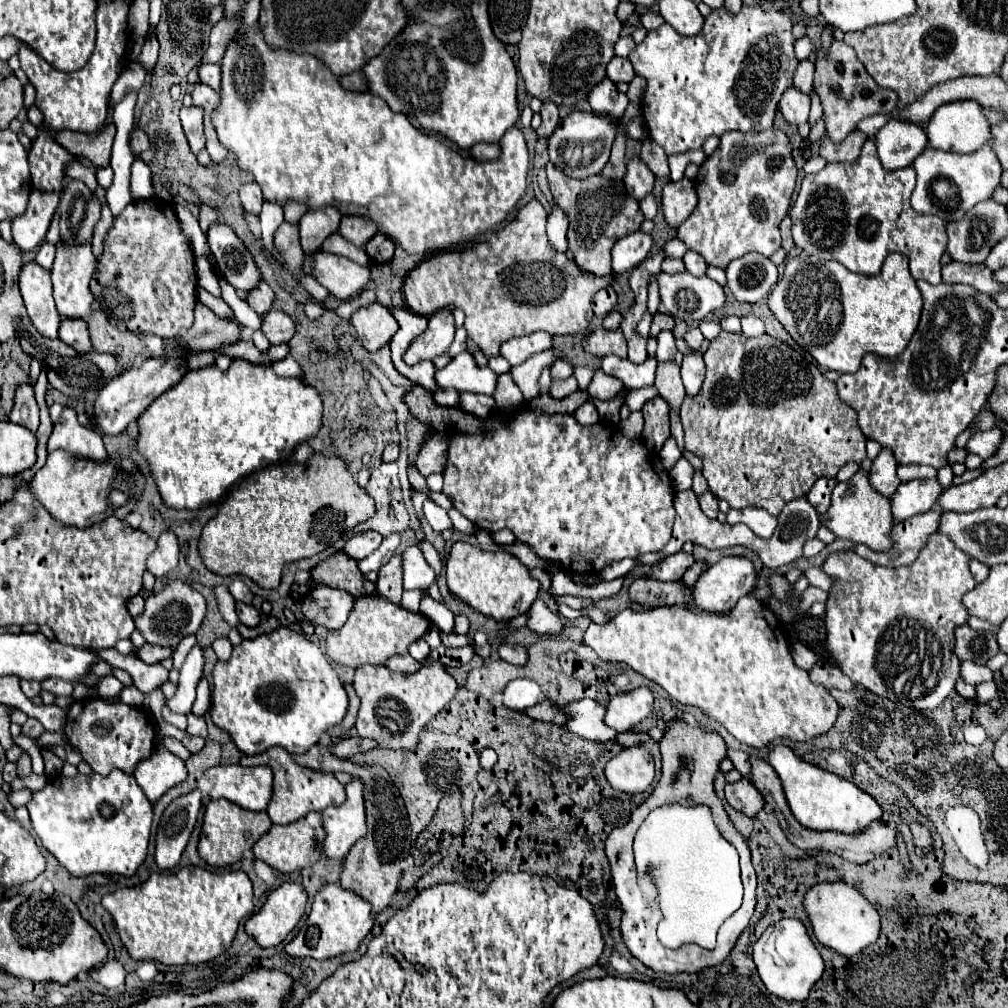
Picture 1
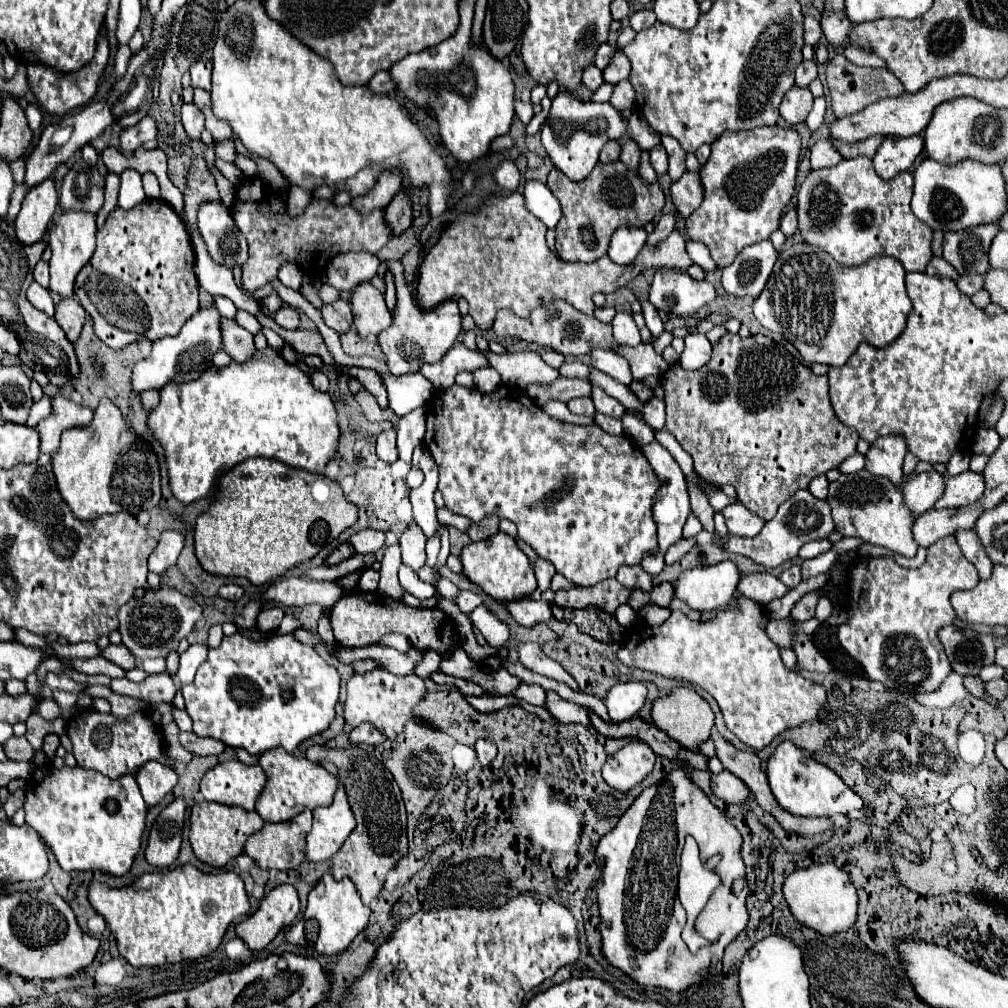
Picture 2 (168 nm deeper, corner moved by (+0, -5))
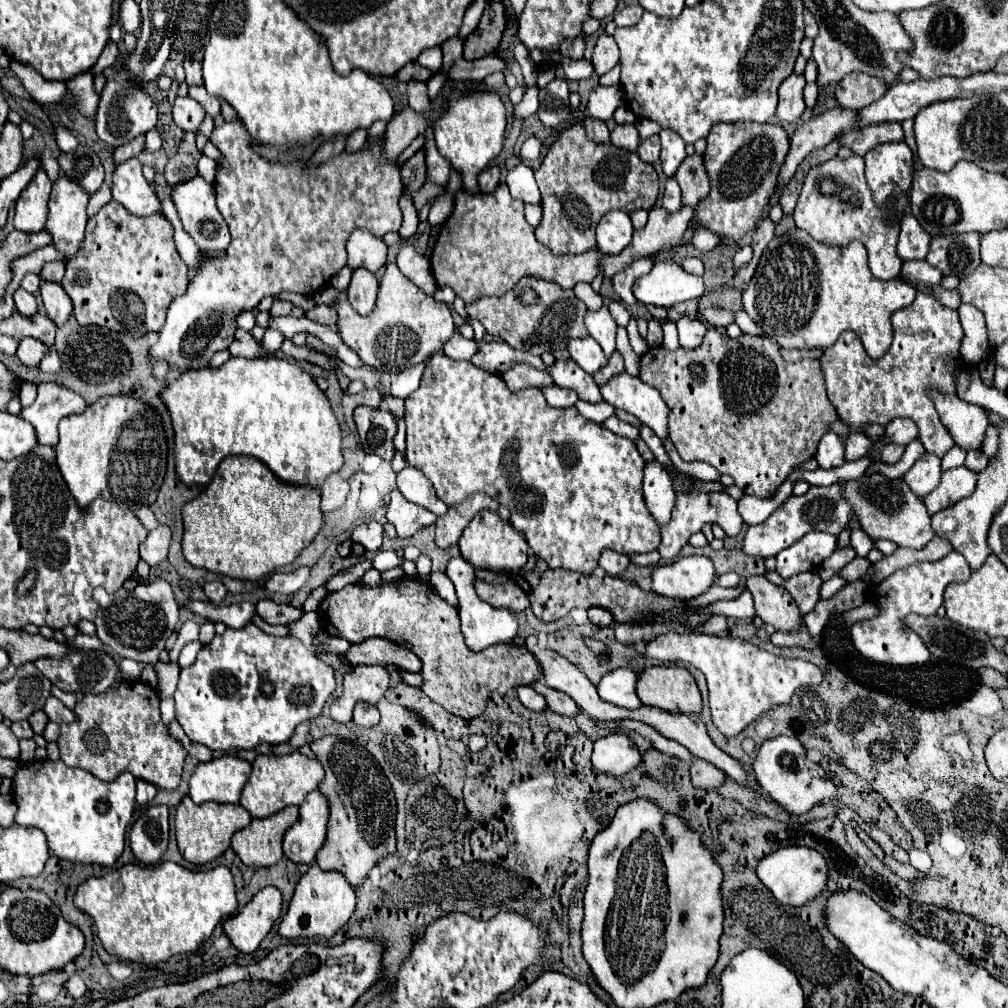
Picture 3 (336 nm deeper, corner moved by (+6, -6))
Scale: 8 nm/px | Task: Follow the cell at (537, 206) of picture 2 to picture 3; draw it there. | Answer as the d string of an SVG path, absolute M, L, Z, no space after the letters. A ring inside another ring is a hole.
M520 163L506 175L506 185L510 187L510 195L518 201L530 203L530 205L542 205L542 197L538 191L538 185L534 181L534 171Z

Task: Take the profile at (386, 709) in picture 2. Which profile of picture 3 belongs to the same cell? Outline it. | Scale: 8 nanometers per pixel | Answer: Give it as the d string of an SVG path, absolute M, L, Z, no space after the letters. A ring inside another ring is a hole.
M356 665L344 673L344 691L332 703L330 715L338 723L350 723L352 711L358 701L378 705L390 691L390 671L382 665Z

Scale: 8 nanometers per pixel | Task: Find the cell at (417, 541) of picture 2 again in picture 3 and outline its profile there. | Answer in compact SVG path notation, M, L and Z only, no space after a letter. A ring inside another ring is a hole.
M398 489L392 491L392 501L388 505L388 521L396 527L400 539L410 539L418 529L436 523L436 515L420 505L414 505L402 497Z

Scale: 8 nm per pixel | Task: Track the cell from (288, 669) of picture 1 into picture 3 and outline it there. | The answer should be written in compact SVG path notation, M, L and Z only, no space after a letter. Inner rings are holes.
M256 625L244 629L226 629L224 635L216 635L202 647L196 661L180 671L178 689L174 693L176 719L184 733L200 745L210 749L256 749L260 743L280 745L286 743L296 725L310 721L322 713L324 703L334 693L334 671L322 663L312 651L308 651L294 637L276 637L264 633Z

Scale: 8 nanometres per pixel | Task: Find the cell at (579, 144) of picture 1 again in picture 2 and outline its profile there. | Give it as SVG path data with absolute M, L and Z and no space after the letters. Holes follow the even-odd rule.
M558 92L552 98L552 106L542 128L542 144L548 156L552 158L554 166L562 170L570 180L576 180L576 182L586 178L590 170L598 164L598 154L602 146L608 140L618 140L622 136L634 138L642 150L652 150L654 146L660 144L660 136L654 134L654 130L650 130L650 124L640 114L632 114L630 122L626 124L610 102L604 102L604 104L582 102L574 94L566 94L566 92Z

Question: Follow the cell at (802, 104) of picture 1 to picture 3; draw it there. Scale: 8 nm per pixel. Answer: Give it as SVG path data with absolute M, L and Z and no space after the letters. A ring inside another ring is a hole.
M792 73L778 87L778 109L776 109L776 117L782 123L796 123L796 121L800 121L800 117L802 117L802 113L806 109L804 99L802 99L804 85L806 85L804 77Z

